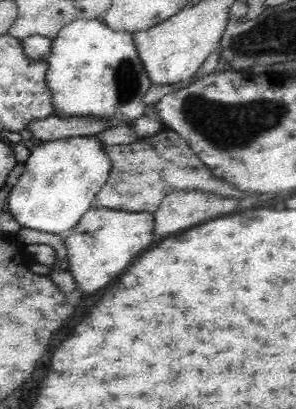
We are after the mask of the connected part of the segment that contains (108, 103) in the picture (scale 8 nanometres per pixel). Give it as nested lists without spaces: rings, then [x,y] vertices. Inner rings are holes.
[[[93,18],[91,20],[77,20],[77,22],[71,22],[71,24],[65,24],[61,28],[61,32],[52,39],[52,47],[50,48],[50,53],[45,58],[47,63],[47,70],[45,71],[45,85],[49,89],[49,94],[51,96],[51,105],[53,106],[50,112],[51,116],[57,118],[94,118],[99,122],[117,122],[117,124],[126,124],[127,122],[132,122],[137,120],[143,114],[146,104],[143,101],[145,94],[149,92],[152,86],[147,73],[142,67],[141,61],[137,58],[137,53],[134,47],[134,42],[132,41],[132,35],[128,32],[113,32],[109,30],[100,19]]]

